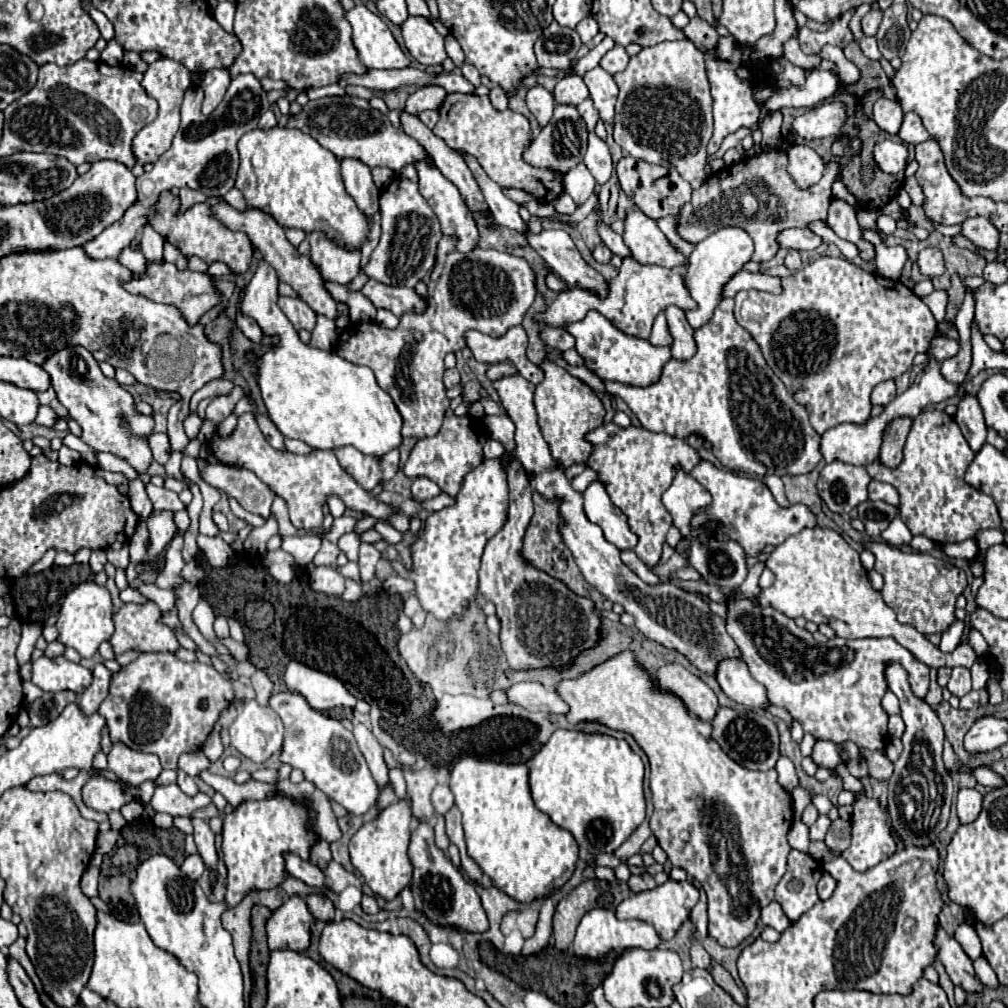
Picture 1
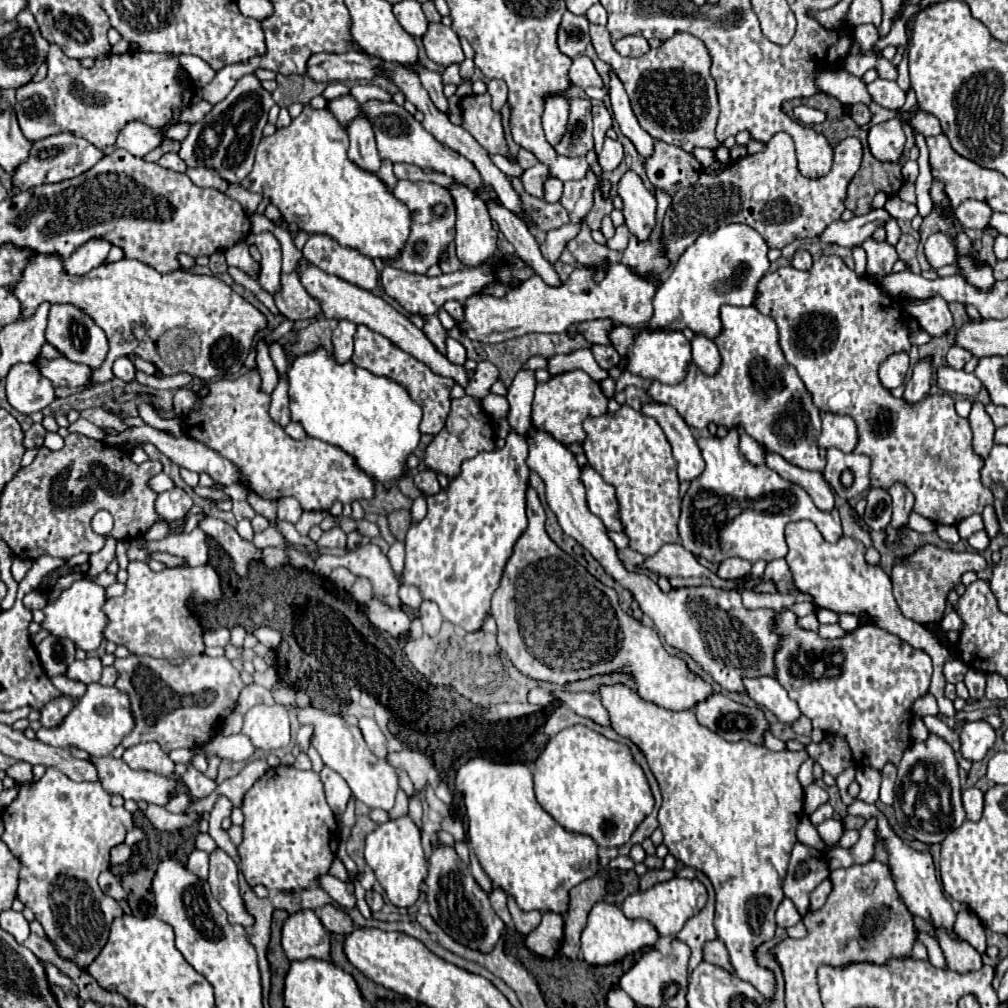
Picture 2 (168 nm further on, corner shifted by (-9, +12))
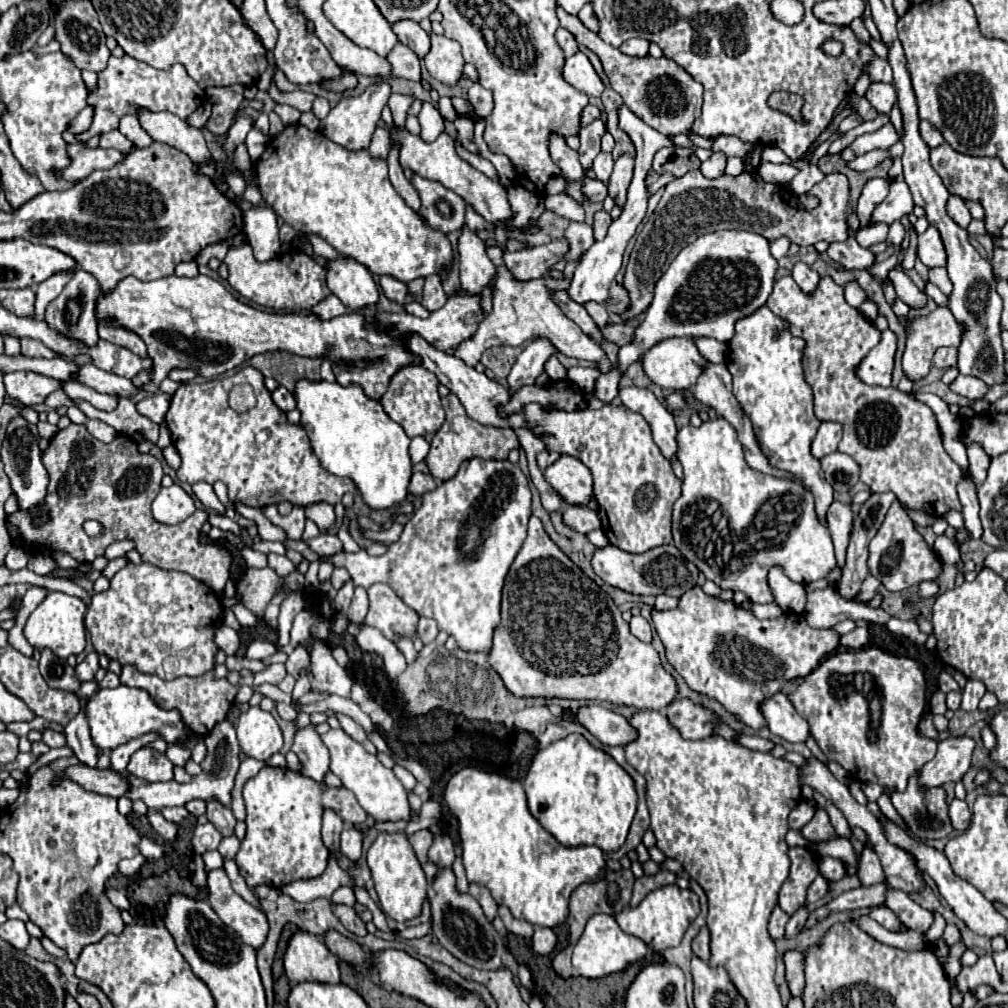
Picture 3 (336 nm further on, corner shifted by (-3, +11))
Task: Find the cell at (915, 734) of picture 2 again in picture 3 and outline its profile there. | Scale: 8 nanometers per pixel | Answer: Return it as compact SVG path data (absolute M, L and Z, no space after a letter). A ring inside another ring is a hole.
M970 737L944 739L938 741L938 753L920 769L918 787L928 791L932 787L942 787L948 781L960 781L970 769L970 759L974 751L974 741Z

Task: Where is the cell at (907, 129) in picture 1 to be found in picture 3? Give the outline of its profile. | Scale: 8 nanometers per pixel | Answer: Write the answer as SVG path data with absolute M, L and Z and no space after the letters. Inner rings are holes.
M920 121L920 135L928 147L940 147L944 143L942 133L934 125L930 125L928 121Z

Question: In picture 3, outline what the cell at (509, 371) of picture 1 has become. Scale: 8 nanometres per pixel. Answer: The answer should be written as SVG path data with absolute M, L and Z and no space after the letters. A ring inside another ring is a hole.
M550 357L550 359L548 359L548 363L546 363L546 375L548 375L552 381L564 379L564 367L562 367L562 363L558 361L558 357Z

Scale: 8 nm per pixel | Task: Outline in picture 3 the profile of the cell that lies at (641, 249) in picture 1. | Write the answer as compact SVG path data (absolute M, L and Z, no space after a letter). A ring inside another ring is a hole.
M628 153L620 155L620 159L614 163L614 171L612 171L610 185L608 185L608 195L620 207L626 203L626 189L632 181L632 173L634 173L634 157Z

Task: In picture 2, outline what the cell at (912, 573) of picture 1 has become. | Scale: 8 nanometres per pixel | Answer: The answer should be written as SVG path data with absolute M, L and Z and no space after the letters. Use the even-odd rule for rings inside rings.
M924 544L916 548L912 554L902 556L900 562L892 566L894 598L904 616L922 624L938 624L946 610L948 592L956 590L962 574L980 572L984 568L986 560L976 552L954 552L954 550L942 550L934 544Z

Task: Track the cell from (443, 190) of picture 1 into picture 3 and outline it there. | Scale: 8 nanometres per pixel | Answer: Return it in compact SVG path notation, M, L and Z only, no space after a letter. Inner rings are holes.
M468 227L462 229L458 241L458 269L460 287L468 295L478 295L484 315L492 309L492 285L494 285L494 265L486 255L486 243Z

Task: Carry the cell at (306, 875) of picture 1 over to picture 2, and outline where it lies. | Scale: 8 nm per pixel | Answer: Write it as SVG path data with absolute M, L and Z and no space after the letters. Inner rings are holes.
M324 874L320 876L318 884L340 904L340 906L354 906L356 904L356 898L354 898L354 884L352 882L342 882L342 880L336 880L336 876L332 874Z

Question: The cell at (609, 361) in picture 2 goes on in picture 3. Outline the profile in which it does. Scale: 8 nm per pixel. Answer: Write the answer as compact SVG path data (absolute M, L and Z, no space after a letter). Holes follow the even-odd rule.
M572 367L568 371L568 379L572 383L576 383L584 393L592 393L594 389L594 381L598 379L600 371L596 367Z

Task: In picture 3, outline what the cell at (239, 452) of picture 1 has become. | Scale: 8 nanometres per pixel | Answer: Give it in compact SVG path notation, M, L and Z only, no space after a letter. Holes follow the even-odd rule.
M244 367L244 369L236 371L232 377L218 377L208 383L202 383L202 385L186 383L186 385L178 387L178 391L172 395L170 409L166 413L166 425L170 427L172 443L182 459L182 465L176 471L176 479L190 483L190 485L194 485L198 481L206 481L206 483L222 481L228 487L230 501L234 501L234 503L244 503L244 505L258 507L258 509L262 509L266 505L278 505L282 499L290 501L292 505L300 505L300 507L306 507L306 505L312 505L318 501L336 505L336 503L340 503L344 493L356 491L356 487L350 479L336 477L320 467L318 459L312 453L306 431L300 425L290 423L286 419L286 413L282 413L274 405L270 391L264 385L264 375L254 367ZM242 381L248 381L254 387L258 405L246 413L236 413L228 407L228 393L236 383L242 383Z

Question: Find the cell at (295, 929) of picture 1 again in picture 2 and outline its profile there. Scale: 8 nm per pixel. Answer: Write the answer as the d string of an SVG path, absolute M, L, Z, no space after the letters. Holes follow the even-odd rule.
M302 908L286 918L282 926L282 948L290 960L328 960L330 940L316 912Z

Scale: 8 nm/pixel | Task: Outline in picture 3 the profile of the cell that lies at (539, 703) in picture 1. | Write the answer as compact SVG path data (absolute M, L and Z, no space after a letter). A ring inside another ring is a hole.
M588 705L578 711L578 723L582 723L602 745L626 747L634 737L636 729L622 715L604 709L600 705Z

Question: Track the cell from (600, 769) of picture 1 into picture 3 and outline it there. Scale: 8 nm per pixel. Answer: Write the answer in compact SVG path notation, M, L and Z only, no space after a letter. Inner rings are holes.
M578 733L536 753L524 791L530 813L558 843L564 847L596 845L604 853L624 845L638 801L632 777L606 751L594 749Z

